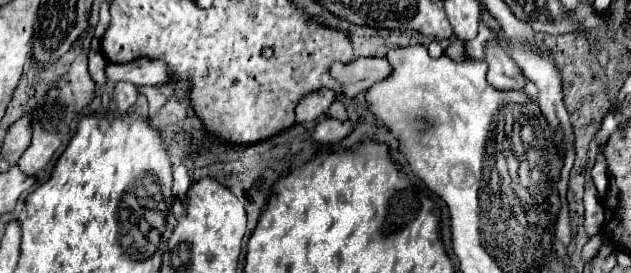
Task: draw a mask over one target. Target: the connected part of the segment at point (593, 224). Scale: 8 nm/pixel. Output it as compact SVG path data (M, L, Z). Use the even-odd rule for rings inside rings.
M592 180L586 185L583 201L585 232L587 237L592 237L601 231L604 223L604 206L598 198L598 192Z

